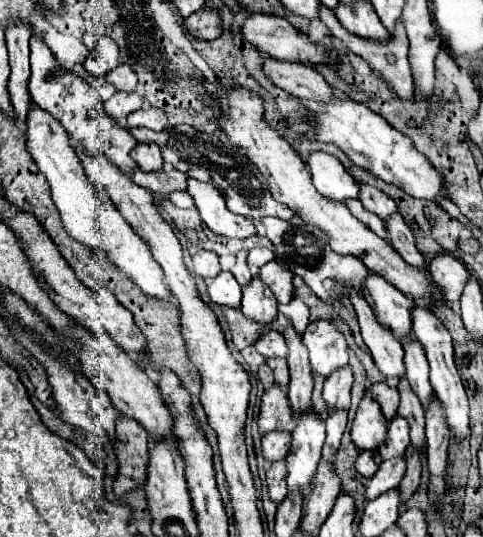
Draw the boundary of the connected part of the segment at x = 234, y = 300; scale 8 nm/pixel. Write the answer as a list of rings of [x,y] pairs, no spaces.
[[[222,271],[208,283],[208,295],[210,295],[210,301],[216,305],[238,309],[242,299],[242,289],[232,273]]]

